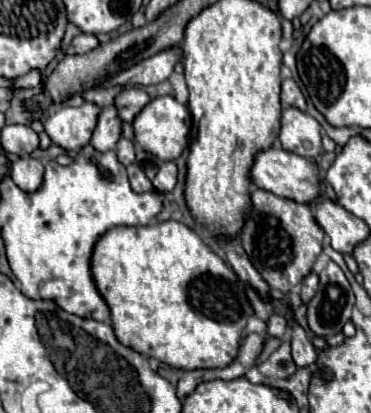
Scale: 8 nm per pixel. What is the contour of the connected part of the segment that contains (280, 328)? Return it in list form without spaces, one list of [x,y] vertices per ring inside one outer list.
[[[280,312],[272,314],[272,318],[268,318],[268,334],[270,334],[270,336],[274,336],[274,338],[284,338],[284,336],[286,336],[286,330],[288,330],[286,318],[284,318]]]

